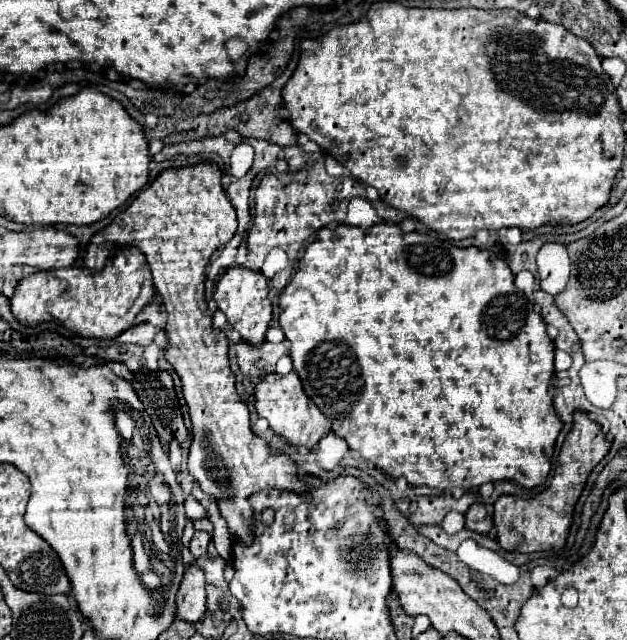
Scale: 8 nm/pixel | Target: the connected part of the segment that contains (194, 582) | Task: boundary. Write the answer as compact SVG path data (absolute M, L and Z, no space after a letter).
M190 563L184 569L180 587L176 591L176 615L184 621L196 623L204 617L206 593L204 593L204 571Z

